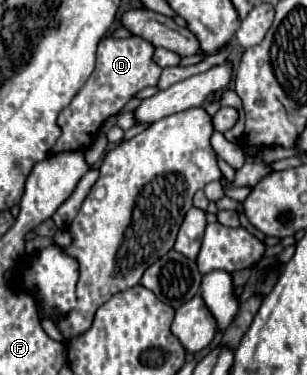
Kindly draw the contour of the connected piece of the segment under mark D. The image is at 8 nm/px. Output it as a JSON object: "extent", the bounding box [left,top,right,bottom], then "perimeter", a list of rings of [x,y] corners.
{"extent":[51,36,161,154],"perimeter":[[[107,36],[99,42],[97,64],[95,64],[93,74],[89,76],[85,86],[75,94],[71,104],[67,108],[63,108],[59,114],[57,124],[63,130],[63,134],[59,136],[57,144],[53,146],[53,150],[51,150],[53,154],[65,152],[65,150],[91,148],[99,126],[109,116],[117,114],[139,90],[143,90],[147,86],[157,86],[157,80],[161,76],[161,68],[151,60],[153,50],[155,48],[139,36],[131,36],[131,38]]]}

